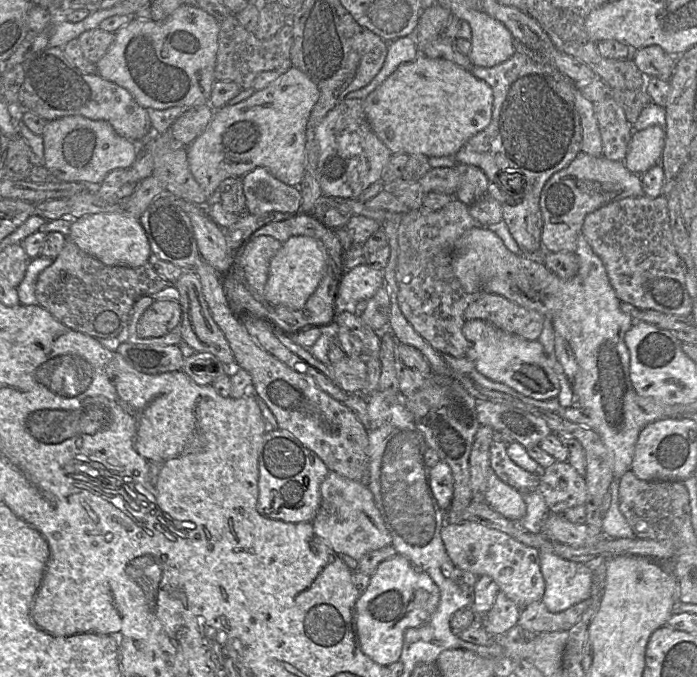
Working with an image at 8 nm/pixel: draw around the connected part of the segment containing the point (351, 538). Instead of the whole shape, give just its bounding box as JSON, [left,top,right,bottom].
[312,471,391,561]

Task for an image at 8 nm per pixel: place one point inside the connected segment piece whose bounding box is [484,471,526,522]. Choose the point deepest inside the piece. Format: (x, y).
(502, 498)

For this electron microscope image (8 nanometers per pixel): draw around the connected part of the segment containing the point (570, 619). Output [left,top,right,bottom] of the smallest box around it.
[517,598,590,633]

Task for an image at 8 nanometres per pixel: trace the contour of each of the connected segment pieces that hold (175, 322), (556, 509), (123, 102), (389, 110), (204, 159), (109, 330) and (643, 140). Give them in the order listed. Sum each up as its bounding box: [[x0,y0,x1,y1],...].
[[136,298,182,337],[538,461,585,514],[18,46,151,142],[363,55,493,158],[186,67,319,199],[35,235,174,339],[623,126,666,175]]

